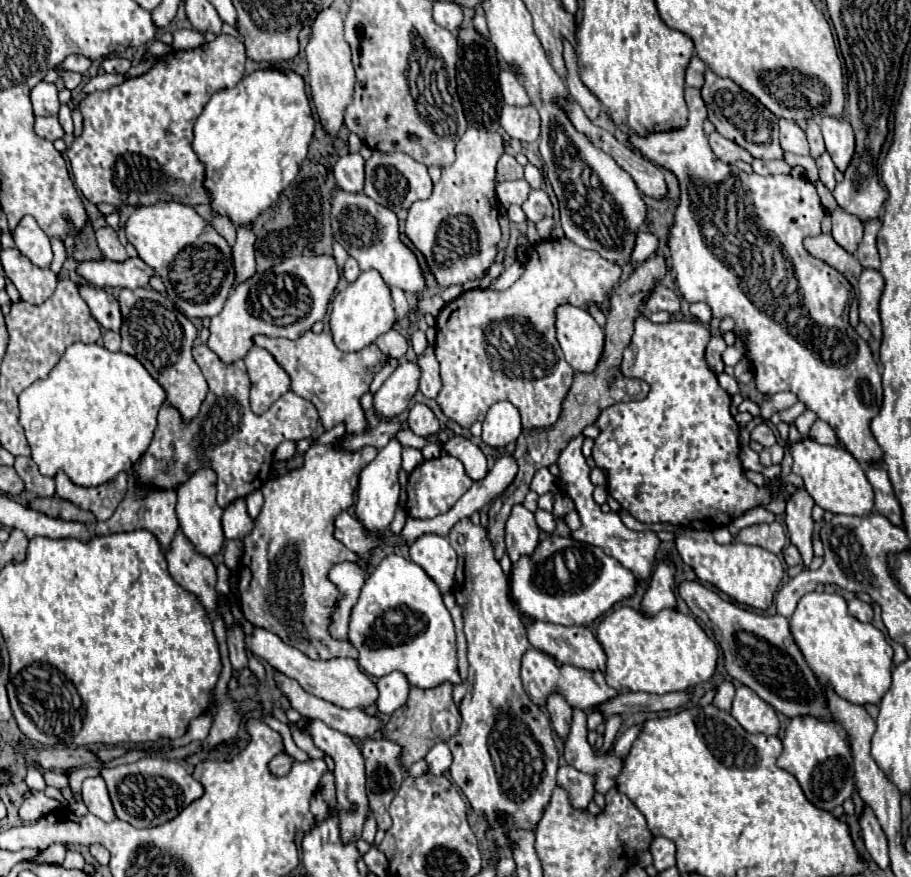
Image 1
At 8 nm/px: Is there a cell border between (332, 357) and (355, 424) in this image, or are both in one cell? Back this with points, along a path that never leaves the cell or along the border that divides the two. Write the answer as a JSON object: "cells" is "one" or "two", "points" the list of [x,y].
{"cells":"one","points":[[355,420]]}

